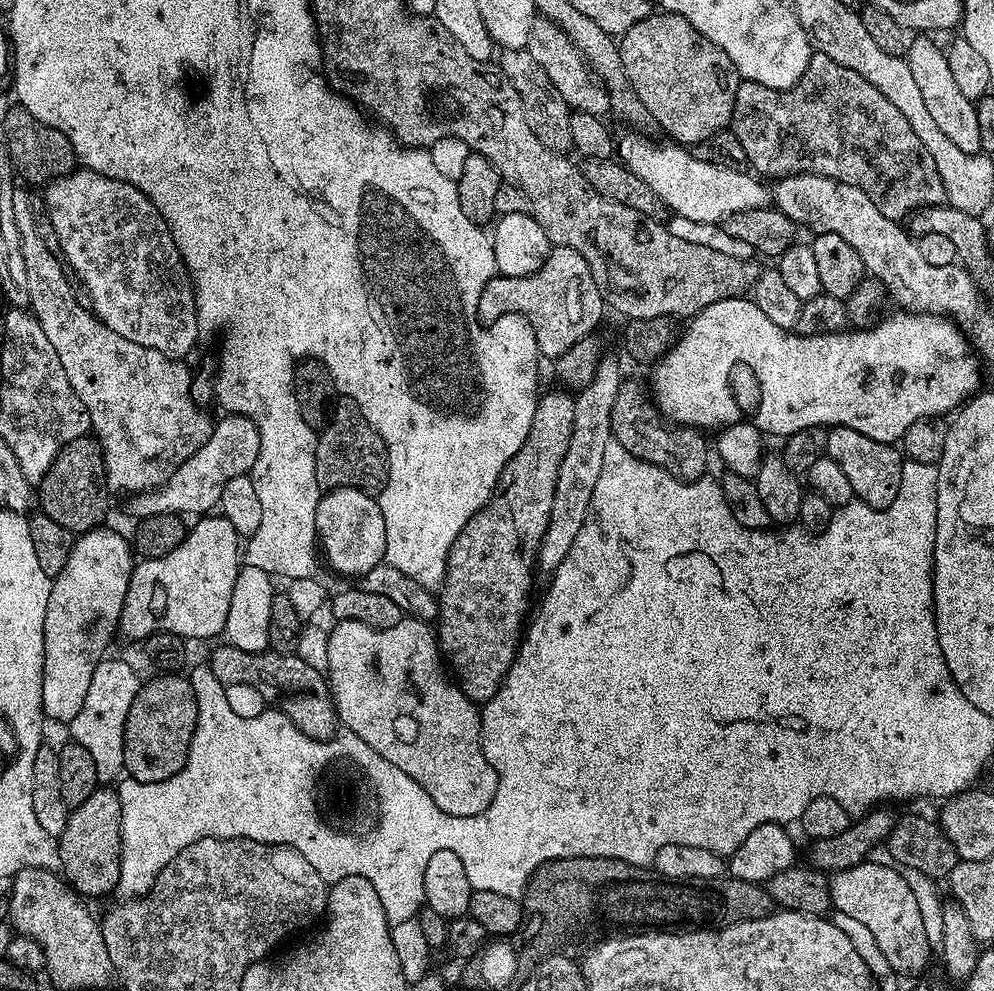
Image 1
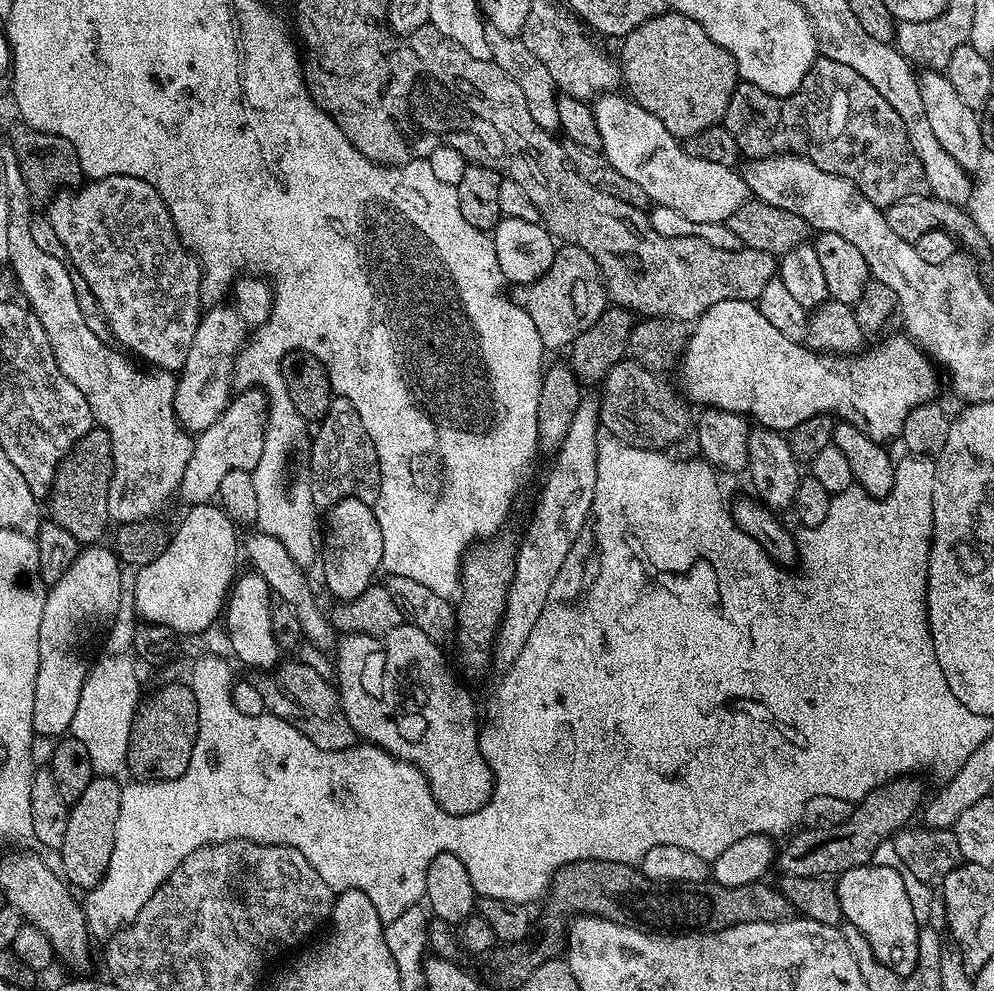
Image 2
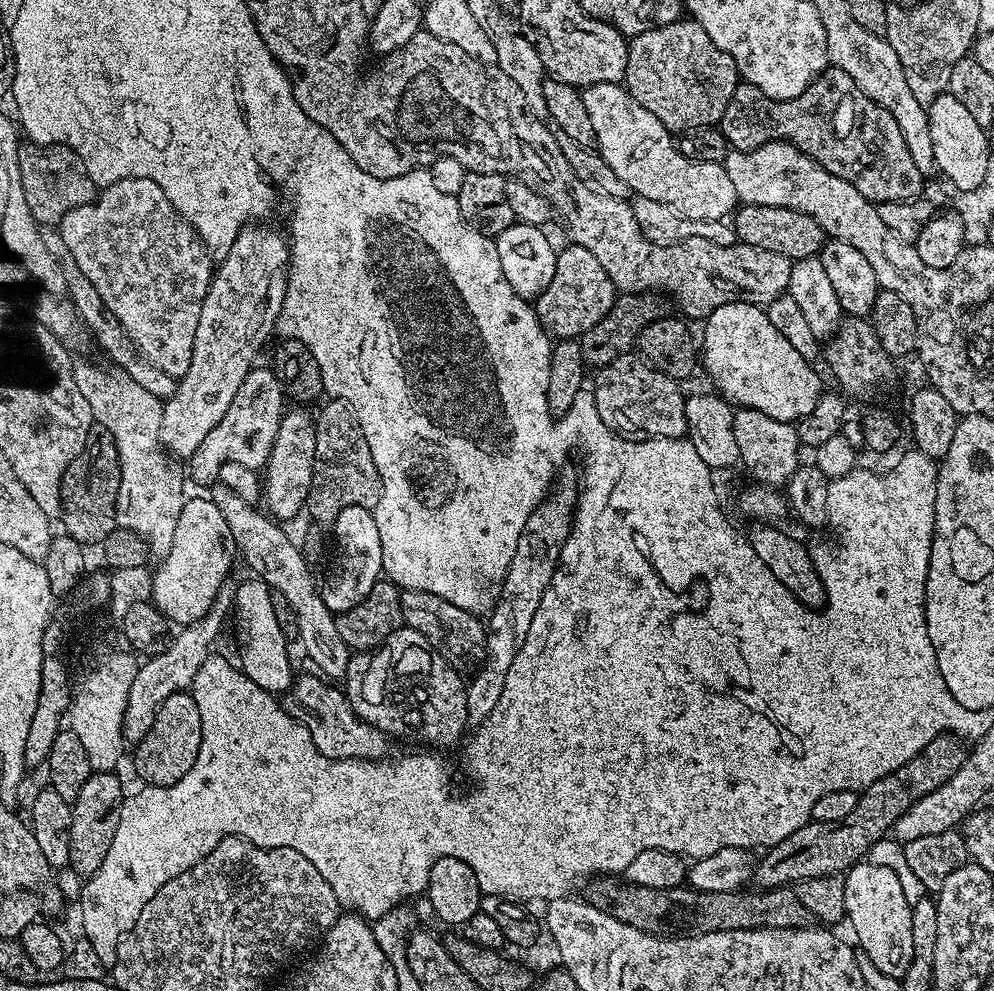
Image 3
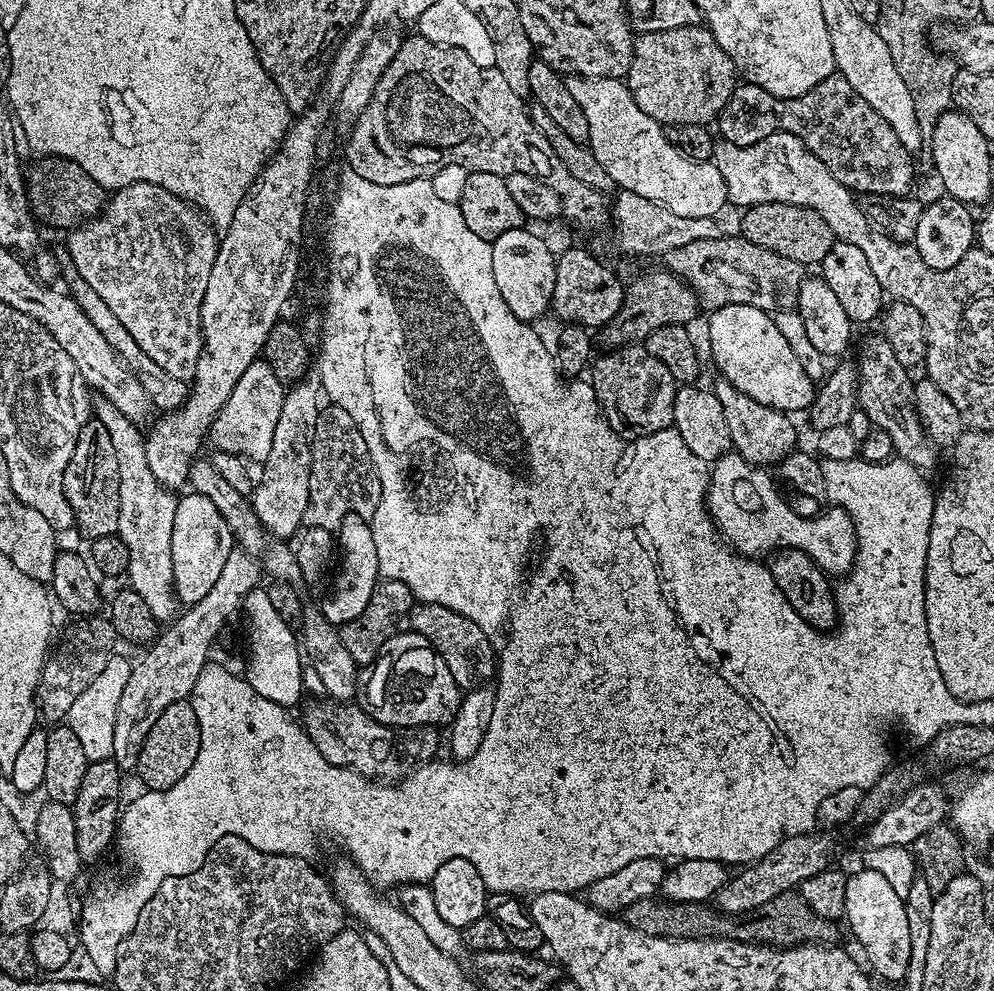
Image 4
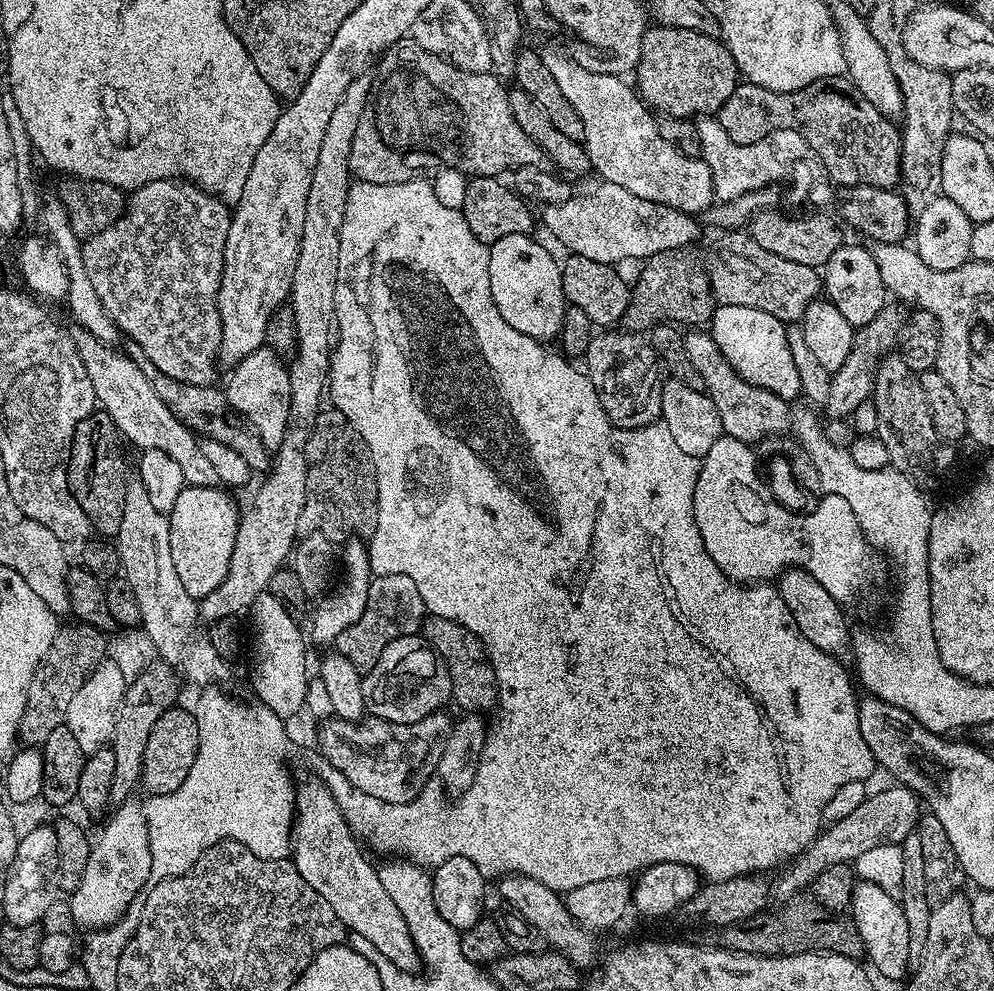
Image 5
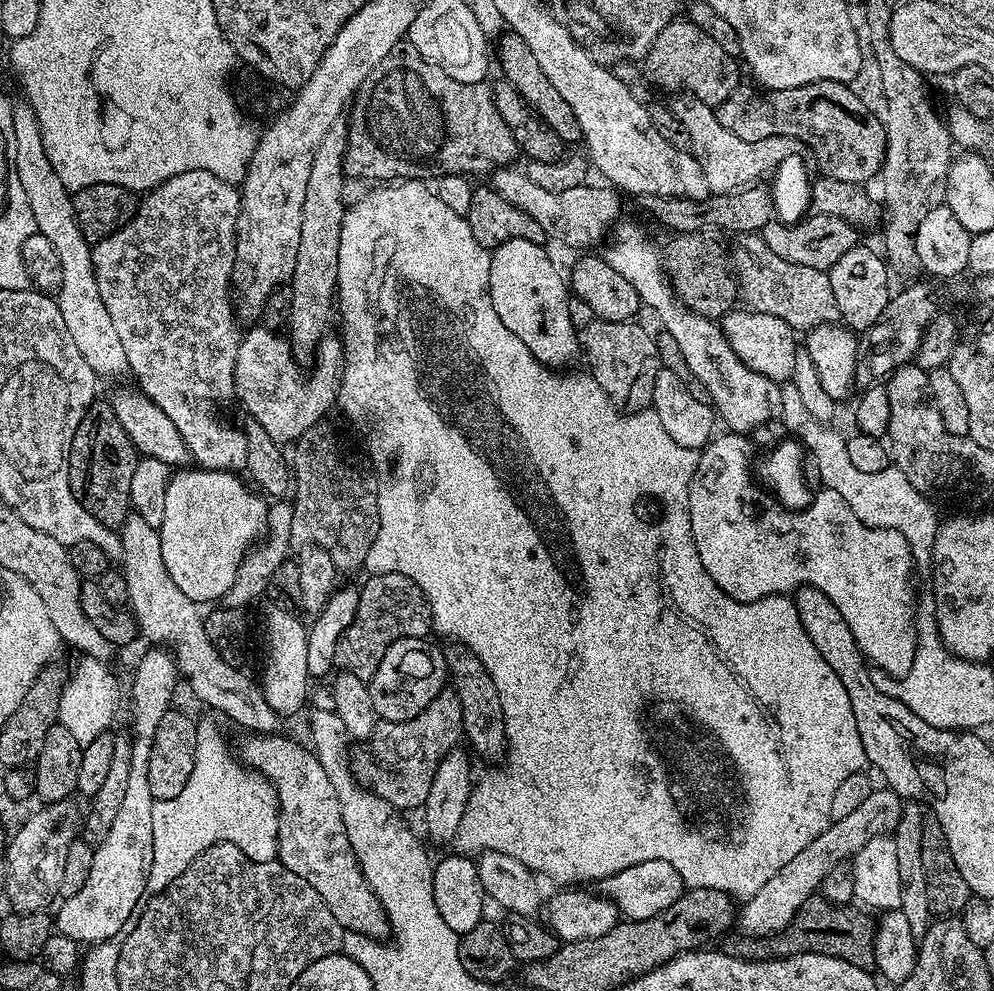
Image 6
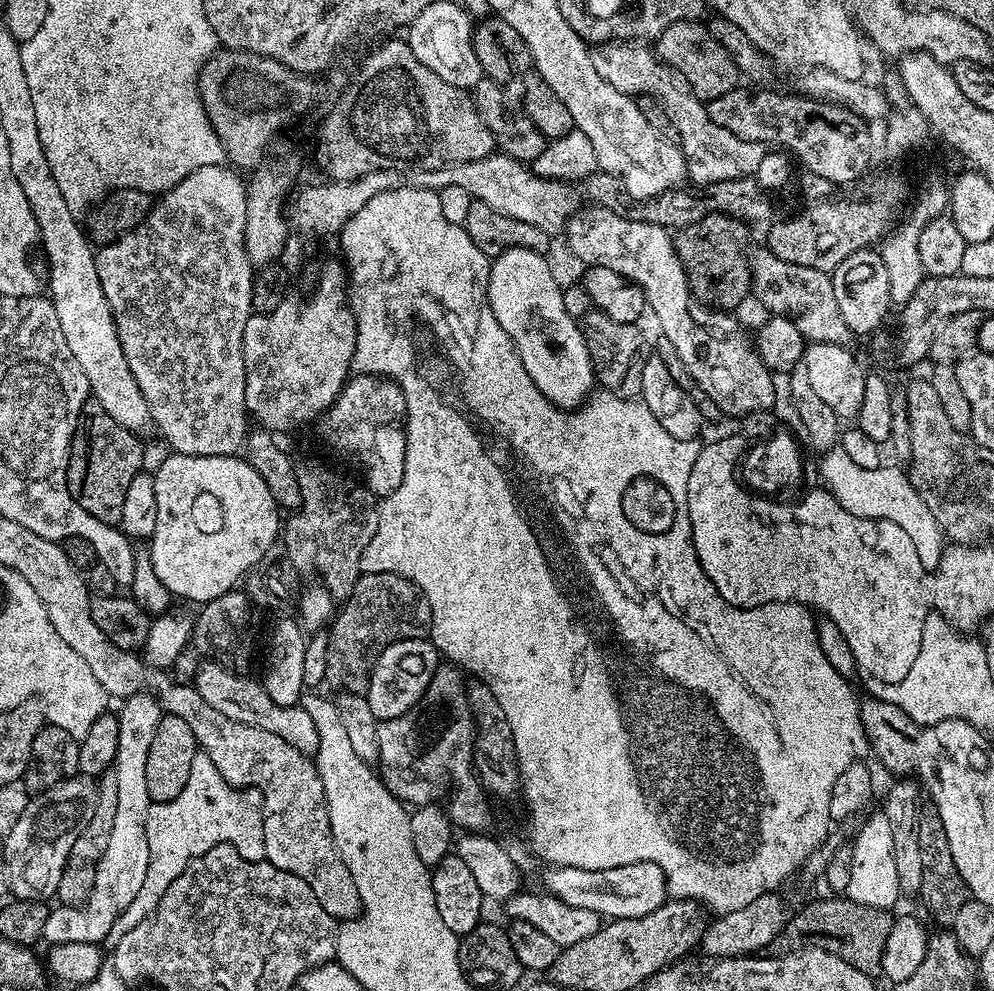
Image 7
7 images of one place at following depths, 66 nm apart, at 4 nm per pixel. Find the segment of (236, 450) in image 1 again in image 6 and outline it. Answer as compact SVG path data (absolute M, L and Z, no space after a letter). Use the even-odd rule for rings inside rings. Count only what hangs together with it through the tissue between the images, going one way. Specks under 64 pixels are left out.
M263 326L249 328L252 329L243 333L240 349L236 355L236 365L234 366L235 399L244 403L245 409L243 411L245 413L254 414L256 420L262 422L266 434L270 434L270 438L274 438L276 444L281 446L291 445L299 440L302 434L306 434L306 430L310 430L310 426L321 423L327 417L324 415L331 410L332 404L334 408L337 403L340 394L340 379L344 373L344 341L337 337L335 340L332 334L325 335L316 350L314 363L310 368L312 373L309 374L307 380L304 377L305 369L296 360L296 353L293 352L287 335Z

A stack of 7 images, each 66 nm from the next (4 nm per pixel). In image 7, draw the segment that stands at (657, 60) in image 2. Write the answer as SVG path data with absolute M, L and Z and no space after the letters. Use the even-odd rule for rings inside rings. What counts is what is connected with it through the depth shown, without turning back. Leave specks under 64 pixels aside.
M701 21L674 22L666 26L660 36L655 37L654 44L655 55L674 70L678 70L678 74L685 76L686 82L690 82L694 94L702 102L718 98L718 94L726 94L741 83L742 77L734 58L730 58L722 42L712 36L711 27L705 26Z

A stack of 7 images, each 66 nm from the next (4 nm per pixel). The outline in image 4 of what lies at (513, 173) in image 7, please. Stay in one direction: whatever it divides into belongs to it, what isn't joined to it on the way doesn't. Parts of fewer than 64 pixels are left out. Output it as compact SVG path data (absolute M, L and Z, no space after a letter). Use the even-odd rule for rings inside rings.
M620 190L615 196L616 201L613 199L610 204L610 216L614 224L616 220L616 240L624 252L663 257L670 250L678 250L689 242L713 240L722 234L719 219L682 218L682 214L674 214L674 210L666 210L666 206L650 202L650 198L642 198L642 194L633 192Z

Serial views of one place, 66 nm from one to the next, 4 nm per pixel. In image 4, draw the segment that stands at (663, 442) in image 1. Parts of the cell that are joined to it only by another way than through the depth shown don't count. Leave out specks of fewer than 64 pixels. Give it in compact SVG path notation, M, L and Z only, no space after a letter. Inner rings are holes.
M643 343L626 344L623 348L613 348L600 355L591 361L590 383L596 392L596 399L600 402L600 410L604 413L604 419L619 436L625 438L649 436L663 428L673 427L674 410L672 407L676 397L676 388L670 386L664 389L667 384L673 383L672 375L670 370L666 370L666 366L662 366L662 362L658 362L658 358L654 358L654 354L648 352Z

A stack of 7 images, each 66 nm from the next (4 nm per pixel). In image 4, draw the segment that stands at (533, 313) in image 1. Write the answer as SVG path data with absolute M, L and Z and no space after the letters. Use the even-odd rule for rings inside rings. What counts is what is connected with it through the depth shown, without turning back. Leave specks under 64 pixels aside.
M568 248L559 253L556 262L556 281L552 295L553 313L561 316L561 321L580 324L589 330L598 330L618 310L624 301L625 281L620 281L602 261L591 256L584 248Z

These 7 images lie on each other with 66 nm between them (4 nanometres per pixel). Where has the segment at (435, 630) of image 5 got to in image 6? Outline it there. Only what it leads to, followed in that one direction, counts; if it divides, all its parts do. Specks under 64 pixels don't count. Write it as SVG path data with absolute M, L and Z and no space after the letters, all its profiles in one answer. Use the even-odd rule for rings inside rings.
M461 647L460 652L448 652L446 659L450 673L450 688L460 699L464 715L464 736L472 743L471 751L484 760L505 759L508 750L506 718L502 714L502 698L494 690L494 682L480 661L469 648Z

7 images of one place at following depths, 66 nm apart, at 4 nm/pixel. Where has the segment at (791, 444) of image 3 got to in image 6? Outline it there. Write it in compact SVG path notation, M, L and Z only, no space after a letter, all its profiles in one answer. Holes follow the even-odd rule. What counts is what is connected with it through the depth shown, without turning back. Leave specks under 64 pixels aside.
M623 224L615 229L616 241L608 249L603 249L603 258L607 264L614 266L614 270L618 270L618 274L622 274L622 278L626 278L626 282L630 282L630 286L634 286L634 290L638 290L641 305L645 309L653 308L656 311L656 316L664 327L663 331L670 338L674 338L674 342L678 342L678 350L682 350L682 358L686 362L691 379L702 382L707 399L722 424L725 424L725 429L728 432L751 434L756 427L777 419L782 406L781 385L750 370L750 366L746 366L746 362L742 362L738 354L734 354L731 342L725 338L724 329L717 321L706 318L702 314L694 314L694 310L690 310L676 297L676 289L668 283L668 273L664 267L661 249L655 248L634 225Z

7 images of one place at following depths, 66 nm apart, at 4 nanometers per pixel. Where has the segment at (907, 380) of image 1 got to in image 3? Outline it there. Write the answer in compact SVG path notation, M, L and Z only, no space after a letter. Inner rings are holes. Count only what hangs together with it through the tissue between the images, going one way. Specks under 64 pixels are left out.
M734 302L726 306L718 306L703 321L704 340L702 336L702 368L708 371L712 379L711 387L723 396L729 404L742 408L762 410L762 414L770 414L770 418L778 418L782 422L791 424L802 419L820 401L826 385L820 381L818 373L812 369L813 365L778 330L770 323L767 311L758 304L743 304Z

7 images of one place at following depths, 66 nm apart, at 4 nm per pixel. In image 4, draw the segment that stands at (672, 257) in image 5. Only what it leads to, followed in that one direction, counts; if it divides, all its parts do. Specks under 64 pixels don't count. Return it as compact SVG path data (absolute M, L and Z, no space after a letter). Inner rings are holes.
M667 270L648 272L625 287L624 301L618 314L614 314L610 322L606 322L598 329L594 340L599 347L601 344L601 349L604 350L623 348L626 344L638 344L647 341L648 336L662 326L691 325L690 322L695 318L696 312L700 311L700 299L686 281Z

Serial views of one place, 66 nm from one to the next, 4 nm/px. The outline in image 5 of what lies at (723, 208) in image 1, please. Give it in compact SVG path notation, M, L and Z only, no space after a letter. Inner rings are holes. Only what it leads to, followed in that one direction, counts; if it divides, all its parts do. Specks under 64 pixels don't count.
M560 52L543 53L554 82L562 94L570 98L578 118L584 123L583 148L601 181L623 186L630 194L650 202L665 204L683 212L702 214L716 200L714 178L704 160L695 160L670 146L658 134L657 117L640 99L635 87L627 79L601 72L591 72Z

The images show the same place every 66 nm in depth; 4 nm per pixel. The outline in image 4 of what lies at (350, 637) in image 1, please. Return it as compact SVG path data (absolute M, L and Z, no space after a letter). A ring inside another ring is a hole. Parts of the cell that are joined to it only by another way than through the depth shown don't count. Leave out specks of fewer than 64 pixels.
M399 632L384 644L384 651L371 665L368 685L363 685L364 711L378 722L395 730L398 728L430 728L451 725L460 709L462 689L454 682L450 666L428 644L422 634Z

